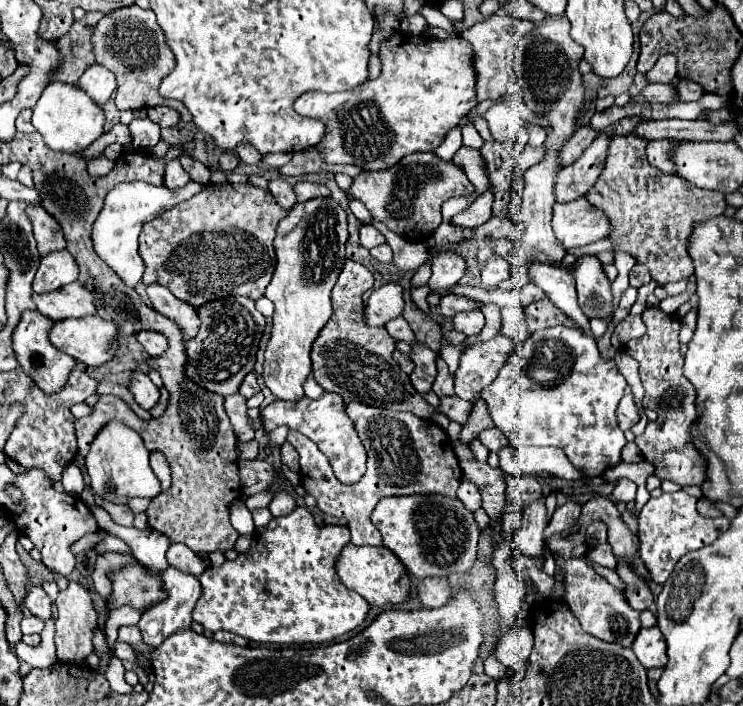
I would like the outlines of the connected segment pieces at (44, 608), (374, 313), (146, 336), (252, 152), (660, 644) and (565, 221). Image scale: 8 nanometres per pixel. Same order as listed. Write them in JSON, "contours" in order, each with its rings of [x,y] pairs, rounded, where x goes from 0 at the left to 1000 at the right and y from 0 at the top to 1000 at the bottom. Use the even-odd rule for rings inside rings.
{"contours":[[[[46,829],[46,831],[38,837],[38,843],[35,843],[35,848],[32,848],[32,857],[35,857],[35,863],[38,863],[43,871],[48,871],[48,874],[54,874],[54,877],[59,877],[59,880],[65,880],[67,871],[70,871],[70,865],[67,865],[70,851],[67,851],[67,846],[59,840],[59,834],[57,834],[54,829]]],[[[520,401],[501,412],[495,432],[490,435],[490,452],[495,460],[514,463],[525,452],[538,449],[541,438],[544,438],[541,407],[536,401]]],[[[188,469],[186,472],[186,483],[191,486],[191,492],[202,500],[202,506],[215,506],[223,500],[226,494],[226,483],[218,472],[207,472],[207,469]]],[[[320,205],[318,208],[318,220],[331,234],[347,234],[350,225],[353,225],[353,220],[339,205]]],[[[864,888],[851,911],[851,922],[869,948],[894,945],[899,936],[896,933],[896,911],[894,911],[894,902],[886,888],[875,888],[875,891]]],[[[781,279],[767,288],[746,288],[743,324],[751,344],[767,356],[805,339],[816,339],[821,316],[805,293],[794,290],[789,279]]]]}

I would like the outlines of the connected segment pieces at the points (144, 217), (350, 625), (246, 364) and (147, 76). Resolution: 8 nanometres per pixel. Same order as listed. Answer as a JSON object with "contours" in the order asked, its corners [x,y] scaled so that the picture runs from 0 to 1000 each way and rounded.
{"contours":[[[[178,256],[178,259],[159,259],[153,262],[140,285],[140,293],[127,316],[124,324],[124,341],[127,341],[127,353],[132,356],[132,361],[137,361],[137,367],[159,387],[159,392],[172,404],[172,407],[183,407],[183,401],[191,395],[194,390],[194,373],[191,364],[186,358],[186,333],[194,322],[194,316],[205,313],[207,307],[213,307],[215,302],[221,302],[223,296],[234,293],[242,285],[256,282],[258,276],[269,273],[277,262],[256,256],[253,262],[248,262],[240,271],[229,271],[221,262],[218,265],[207,265],[197,256]]],[[[401,718],[380,735],[366,735],[355,752],[339,761],[331,783],[323,783],[315,795],[304,795],[296,803],[283,803],[269,814],[272,848],[266,848],[258,874],[280,897],[310,894],[345,911],[444,911],[487,885],[498,863],[493,848],[471,837],[452,812],[452,792],[466,772],[471,772],[471,749],[466,744],[439,744],[431,749],[412,718]]],[[[310,418],[301,424],[288,424],[266,438],[266,449],[272,455],[266,475],[258,480],[248,480],[250,489],[250,534],[266,542],[272,551],[293,557],[299,562],[320,557],[328,534],[342,523],[347,486],[358,460],[355,446],[342,435],[342,426],[334,421]]],[[[186,7],[156,13],[151,21],[132,30],[132,38],[127,41],[127,72],[129,72],[129,89],[145,95],[156,112],[156,152],[162,157],[167,154],[202,154],[210,149],[231,152],[242,160],[245,174],[256,174],[258,163],[242,143],[229,143],[215,137],[213,123],[215,115],[234,98],[234,75],[223,64],[221,47],[210,33],[207,16],[194,16]]]]}

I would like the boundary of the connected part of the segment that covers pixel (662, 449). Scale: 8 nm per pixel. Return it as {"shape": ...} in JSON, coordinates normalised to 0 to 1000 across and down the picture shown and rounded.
{"shape":[[[872,435],[864,443],[869,472],[859,480],[848,480],[840,497],[859,511],[861,537],[867,542],[867,576],[886,585],[886,593],[872,599],[867,613],[856,619],[856,630],[867,650],[883,661],[886,678],[902,678],[913,687],[945,687],[950,678],[950,647],[934,630],[929,608],[937,599],[937,551],[918,531],[921,506],[915,503],[915,452],[894,443],[888,435]]]}

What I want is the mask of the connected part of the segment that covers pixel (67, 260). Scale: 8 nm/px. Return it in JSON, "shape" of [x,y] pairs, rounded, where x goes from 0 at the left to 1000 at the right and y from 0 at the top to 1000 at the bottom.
{"shape":[[[89,353],[73,356],[54,367],[54,378],[46,392],[43,409],[48,415],[67,415],[102,395],[105,395],[105,375],[100,373],[97,361]]]}

